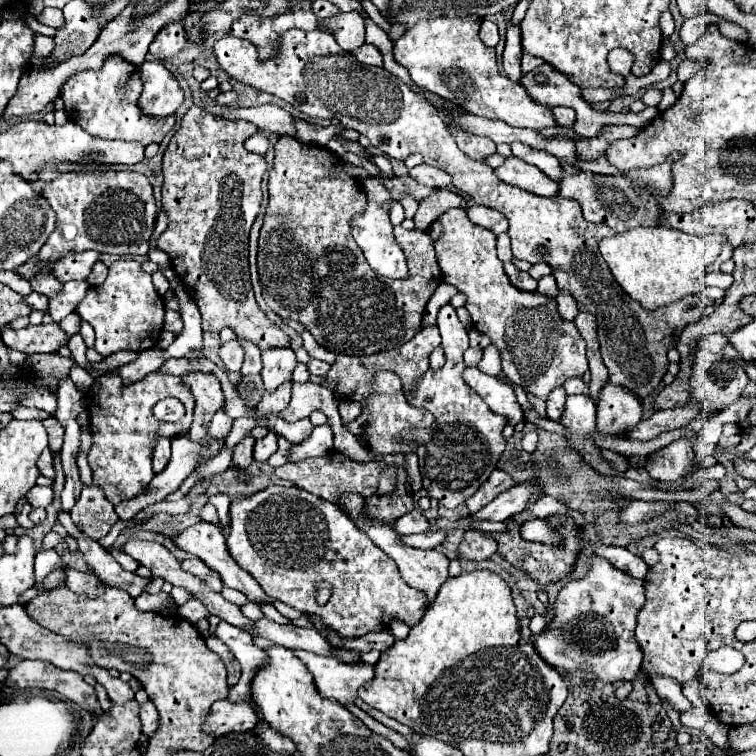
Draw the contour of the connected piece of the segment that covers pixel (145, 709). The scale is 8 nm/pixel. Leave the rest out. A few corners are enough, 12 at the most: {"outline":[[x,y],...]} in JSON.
{"outline":[[151,701],[141,704],[141,724],[145,735],[159,726],[159,714]]}

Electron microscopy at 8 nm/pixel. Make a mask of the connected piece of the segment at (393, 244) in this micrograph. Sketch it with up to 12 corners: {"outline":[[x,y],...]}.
{"outline":[[367,179],[367,211],[351,235],[375,273],[407,277],[407,261],[389,221],[391,197]]}

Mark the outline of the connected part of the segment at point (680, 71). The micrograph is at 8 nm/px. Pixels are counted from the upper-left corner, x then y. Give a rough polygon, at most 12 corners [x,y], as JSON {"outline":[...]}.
{"outline":[[685,59],[676,73],[682,83],[693,76],[701,65]]}

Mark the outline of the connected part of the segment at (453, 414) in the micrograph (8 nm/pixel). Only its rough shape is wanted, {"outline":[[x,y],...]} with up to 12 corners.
{"outline":[[451,305],[437,327],[447,361],[411,405],[423,489],[453,509],[497,467],[507,421],[463,381],[469,337]]}

